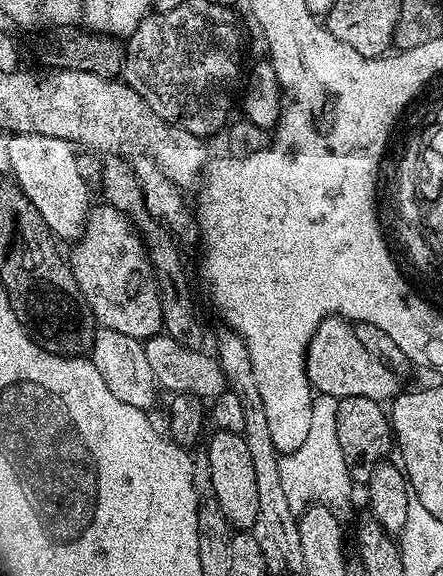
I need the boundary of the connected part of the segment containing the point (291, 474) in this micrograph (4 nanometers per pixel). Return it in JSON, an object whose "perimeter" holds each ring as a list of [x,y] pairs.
{"perimeter":[[[318,395],[312,405],[312,425],[308,428],[304,445],[279,458],[280,485],[284,485],[284,497],[288,497],[288,505],[296,513],[311,506],[312,501],[339,509],[350,499],[352,480],[344,465],[344,453],[340,453],[340,441],[336,437],[337,408],[337,399],[331,395]]]}

